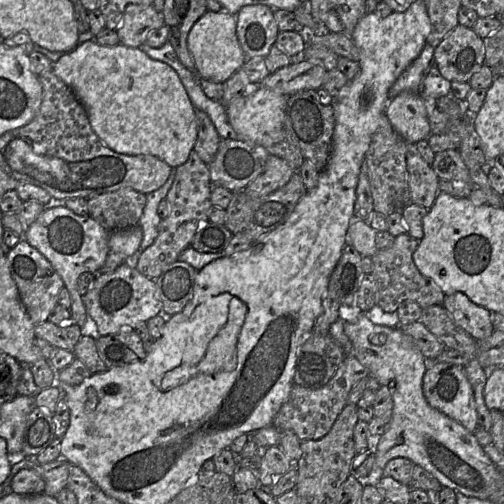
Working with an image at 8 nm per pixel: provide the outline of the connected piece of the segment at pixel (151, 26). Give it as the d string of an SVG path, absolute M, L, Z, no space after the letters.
M129 5L116 29L120 44L137 48L146 44L149 34L164 26L161 12L157 12L152 5Z

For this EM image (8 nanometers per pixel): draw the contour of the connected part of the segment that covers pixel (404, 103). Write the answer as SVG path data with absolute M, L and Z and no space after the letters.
M402 92L388 102L385 116L403 140L416 144L432 134L429 109L429 104L422 97L412 92Z

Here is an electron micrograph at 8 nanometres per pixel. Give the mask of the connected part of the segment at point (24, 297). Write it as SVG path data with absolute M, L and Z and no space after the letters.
M21 240L11 248L6 258L11 276L30 319L35 325L47 321L51 312L58 305L58 295L64 288L62 278L51 263L25 240Z

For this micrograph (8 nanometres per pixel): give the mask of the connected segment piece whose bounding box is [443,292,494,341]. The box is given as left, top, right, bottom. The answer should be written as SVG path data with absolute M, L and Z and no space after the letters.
M455 292L443 302L454 323L476 341L482 341L494 332L492 313L474 304L465 294Z

